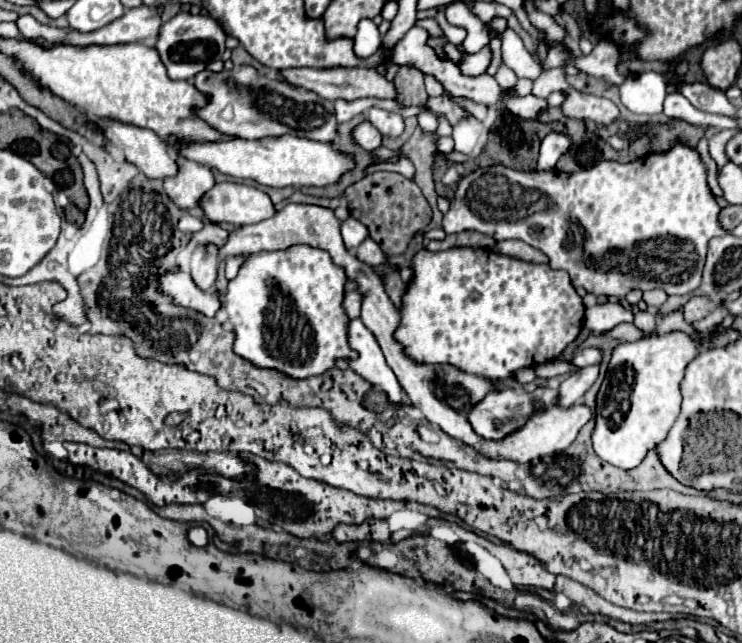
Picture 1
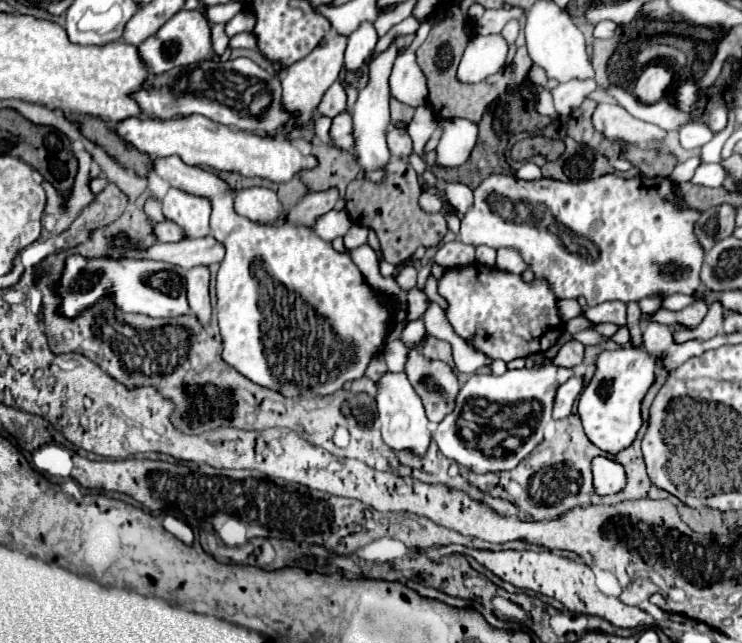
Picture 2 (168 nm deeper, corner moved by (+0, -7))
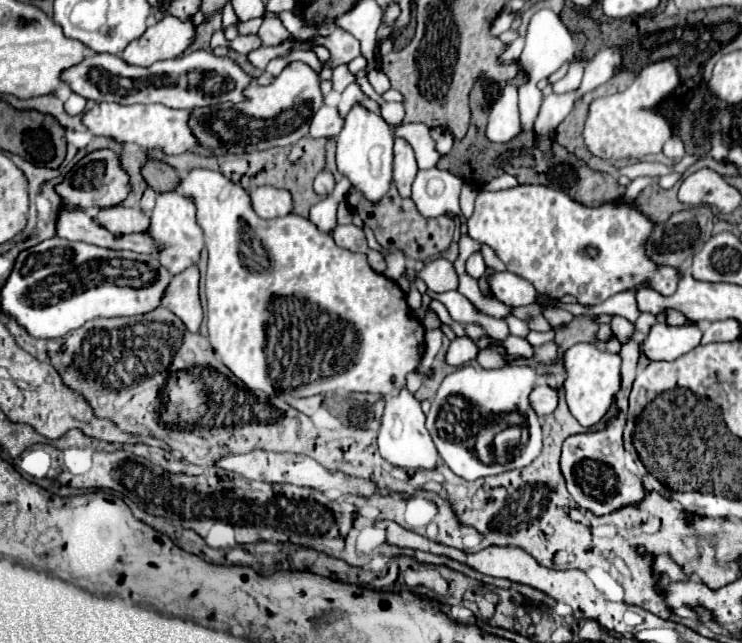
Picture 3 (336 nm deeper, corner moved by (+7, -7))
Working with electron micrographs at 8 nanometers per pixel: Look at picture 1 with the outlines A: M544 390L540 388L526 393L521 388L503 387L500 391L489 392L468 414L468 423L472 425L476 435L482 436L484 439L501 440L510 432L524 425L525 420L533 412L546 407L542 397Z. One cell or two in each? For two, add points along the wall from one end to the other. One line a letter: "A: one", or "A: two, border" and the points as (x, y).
A: one

